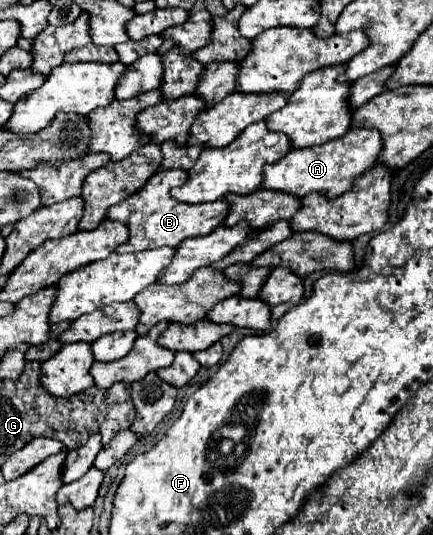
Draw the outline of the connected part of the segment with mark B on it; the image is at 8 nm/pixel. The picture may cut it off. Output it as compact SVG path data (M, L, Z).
M160 169L146 181L142 189L138 189L134 195L124 199L124 203L118 203L106 211L104 219L122 221L128 225L128 231L130 231L128 241L120 245L116 253L138 253L138 251L156 249L156 247L178 247L184 239L208 235L218 225L222 225L222 221L226 219L230 211L230 205L224 203L222 199L212 203L190 205L170 197L170 189L180 187L186 181L188 181L188 173L184 169Z

